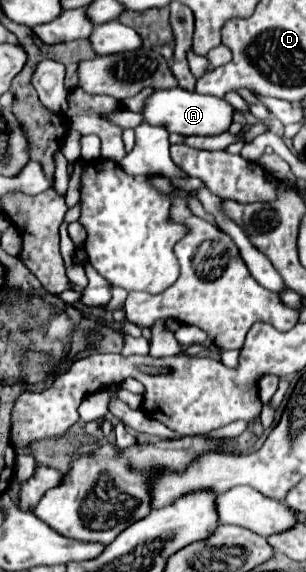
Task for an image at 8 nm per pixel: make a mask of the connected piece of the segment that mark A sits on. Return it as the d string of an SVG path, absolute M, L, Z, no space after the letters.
M183 88L155 90L155 94L147 98L143 108L145 122L163 126L167 132L175 132L181 136L219 136L229 130L233 122L233 114L235 114L235 108L225 98L187 92Z

